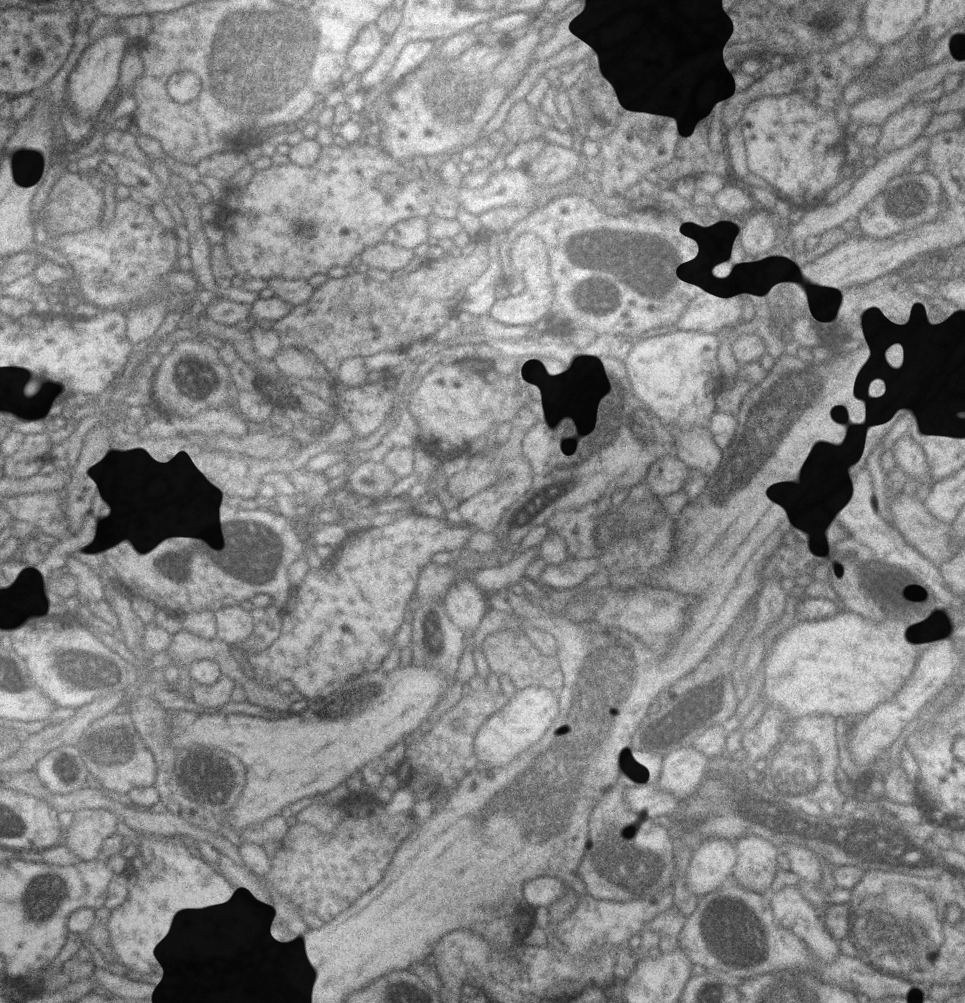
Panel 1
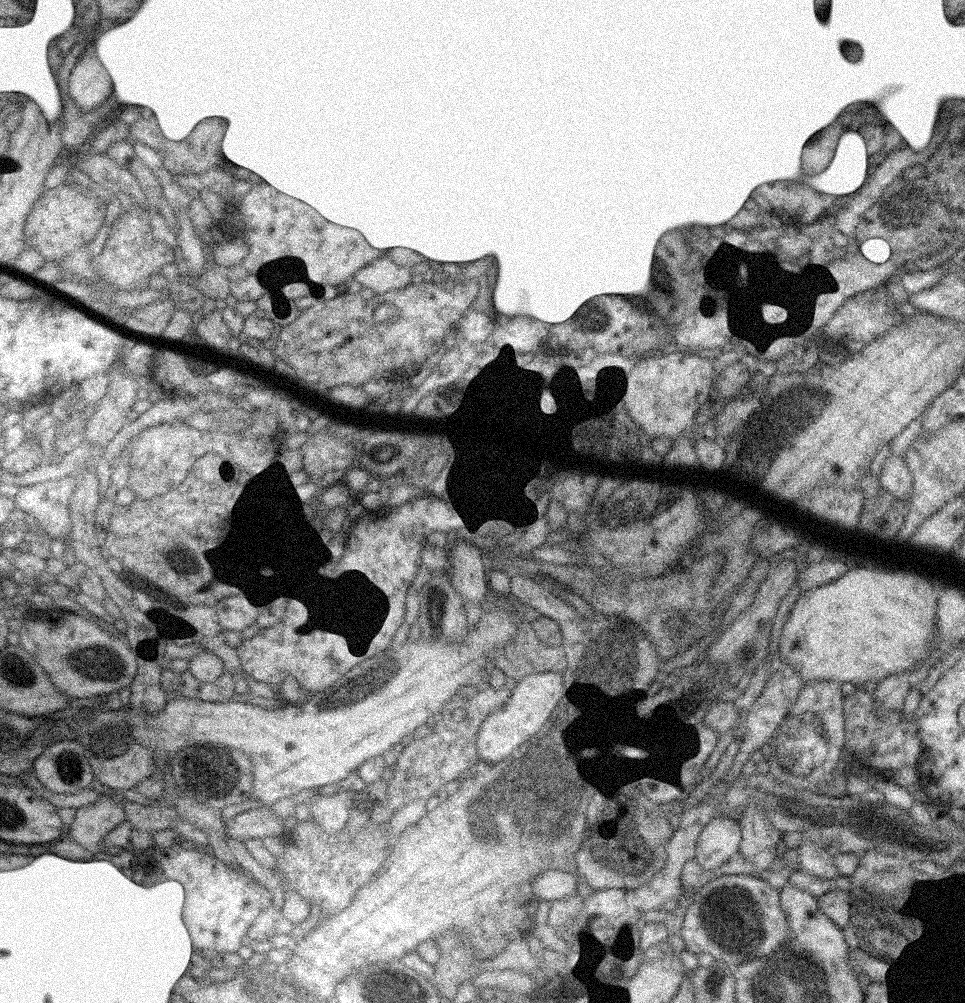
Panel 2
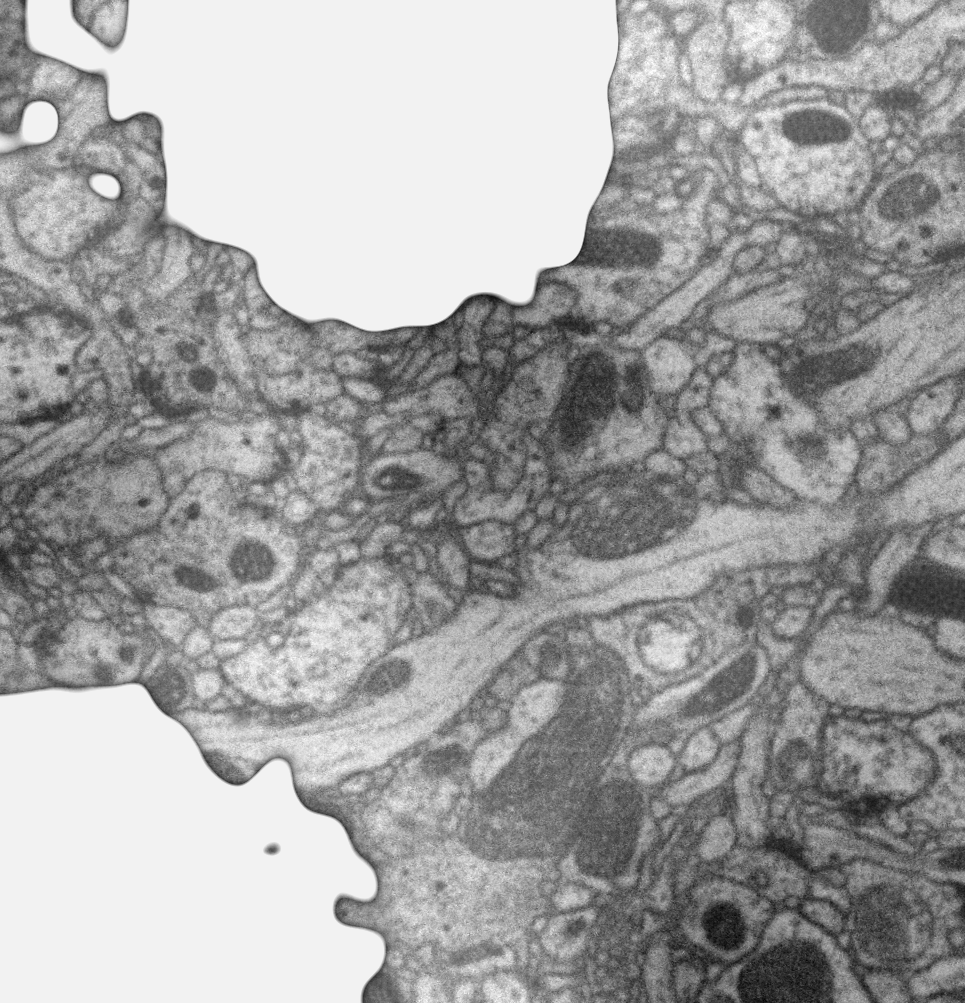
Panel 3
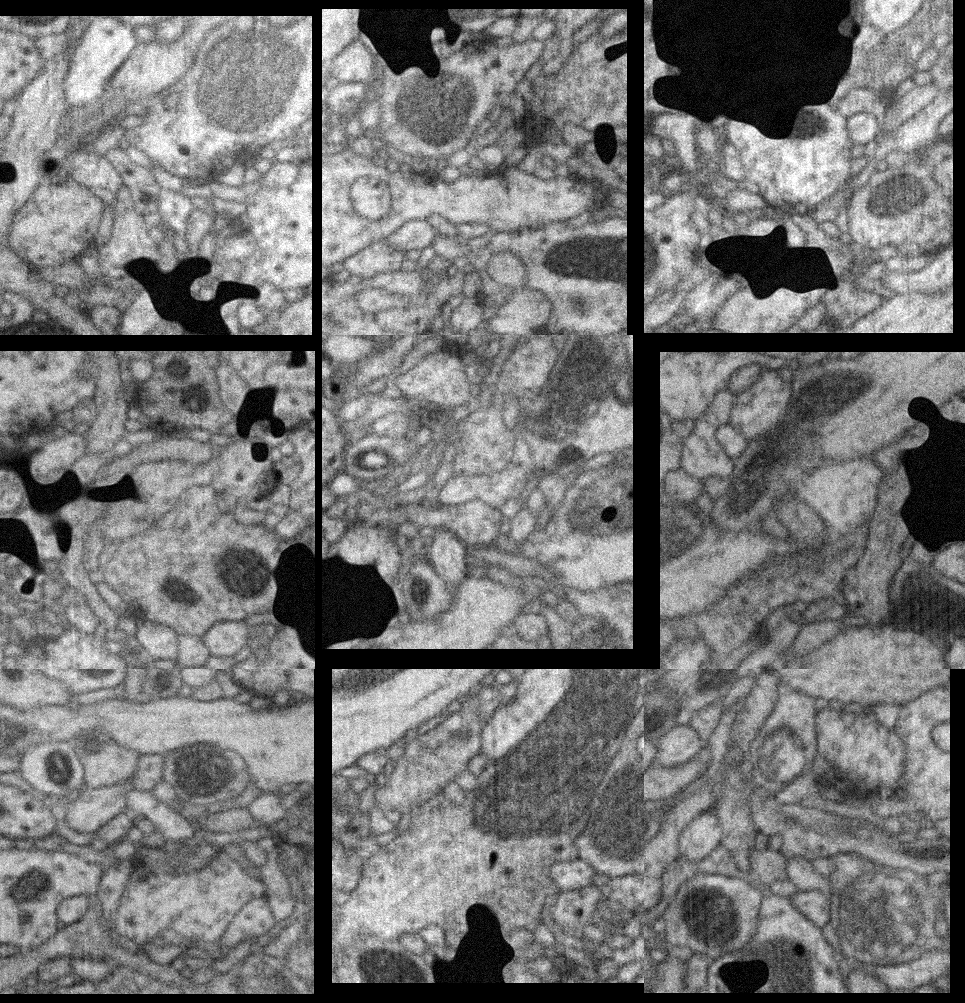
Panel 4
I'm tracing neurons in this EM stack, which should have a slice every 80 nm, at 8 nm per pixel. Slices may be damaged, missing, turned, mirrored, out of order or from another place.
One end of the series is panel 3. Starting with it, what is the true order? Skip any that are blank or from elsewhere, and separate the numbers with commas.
3, 4, 2, 1

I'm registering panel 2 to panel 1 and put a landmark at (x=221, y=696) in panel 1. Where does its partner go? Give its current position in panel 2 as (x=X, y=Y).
(x=224, y=687)

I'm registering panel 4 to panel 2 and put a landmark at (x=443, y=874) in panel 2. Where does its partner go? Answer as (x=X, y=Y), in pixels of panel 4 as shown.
(x=451, y=861)

